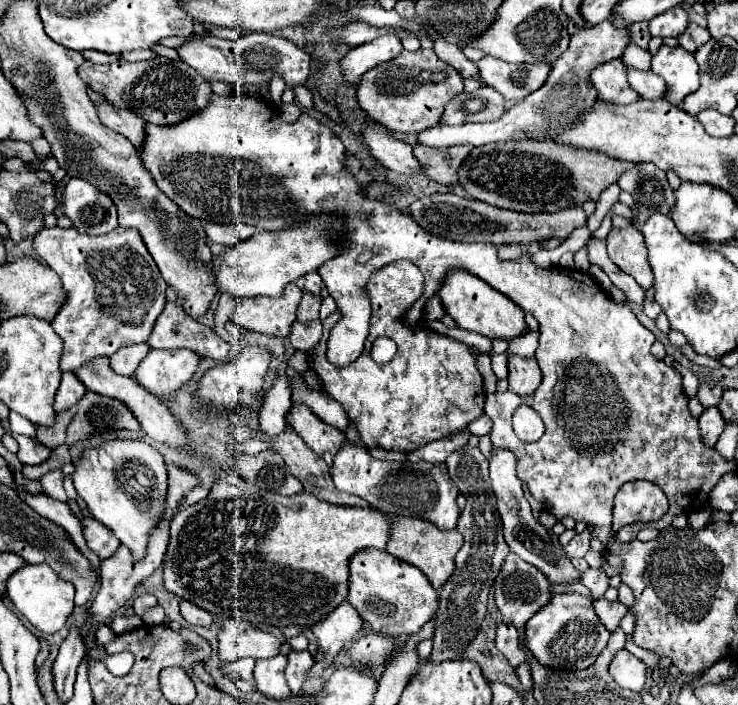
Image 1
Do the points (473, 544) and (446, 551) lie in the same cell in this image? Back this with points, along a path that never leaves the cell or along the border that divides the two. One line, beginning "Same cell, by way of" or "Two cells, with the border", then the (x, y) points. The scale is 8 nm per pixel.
Two cells, with the border (439, 590), (454, 574), (455, 558), (464, 544), (464, 536), (456, 528)

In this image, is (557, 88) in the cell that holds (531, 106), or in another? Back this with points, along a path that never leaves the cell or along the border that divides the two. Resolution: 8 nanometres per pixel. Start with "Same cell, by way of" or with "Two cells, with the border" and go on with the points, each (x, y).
Same cell, by way of (546, 103)

